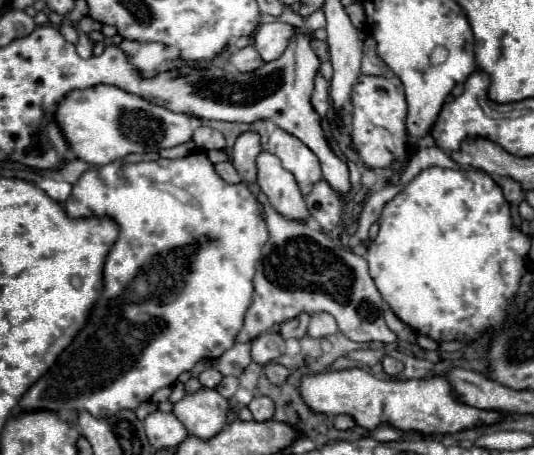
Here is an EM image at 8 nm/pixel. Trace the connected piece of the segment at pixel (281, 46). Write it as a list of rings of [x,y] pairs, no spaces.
[[[273,21],[273,23],[263,23],[257,27],[253,35],[253,45],[263,61],[273,61],[281,57],[285,51],[285,45],[289,43],[289,37],[295,33],[295,27],[283,23],[283,21]]]

